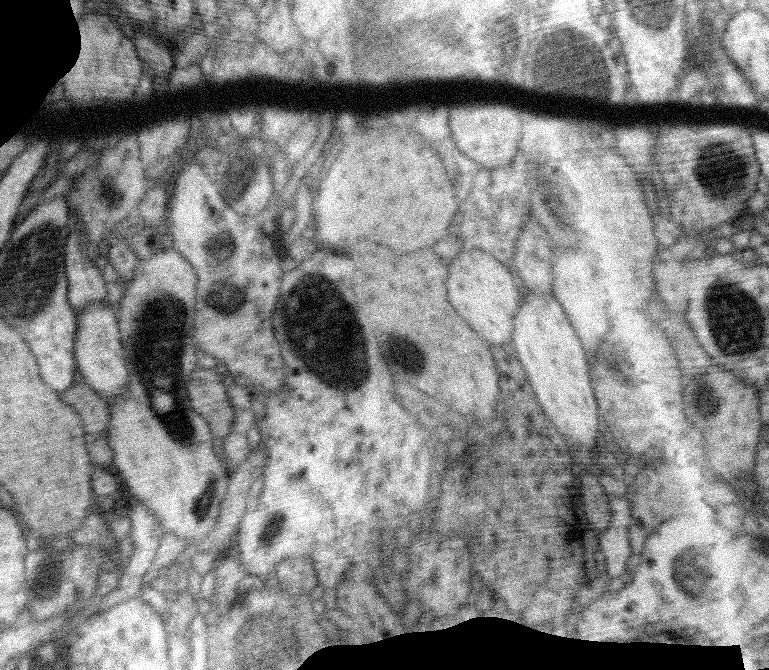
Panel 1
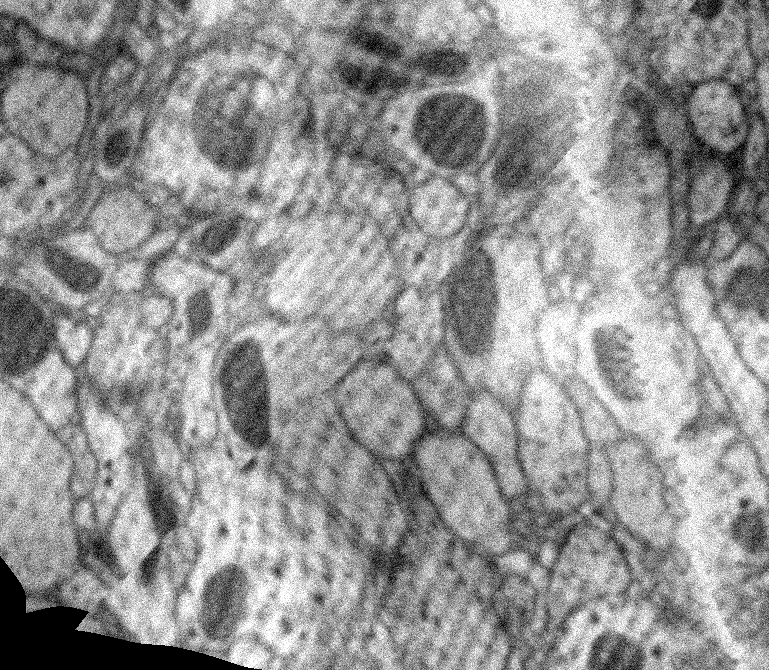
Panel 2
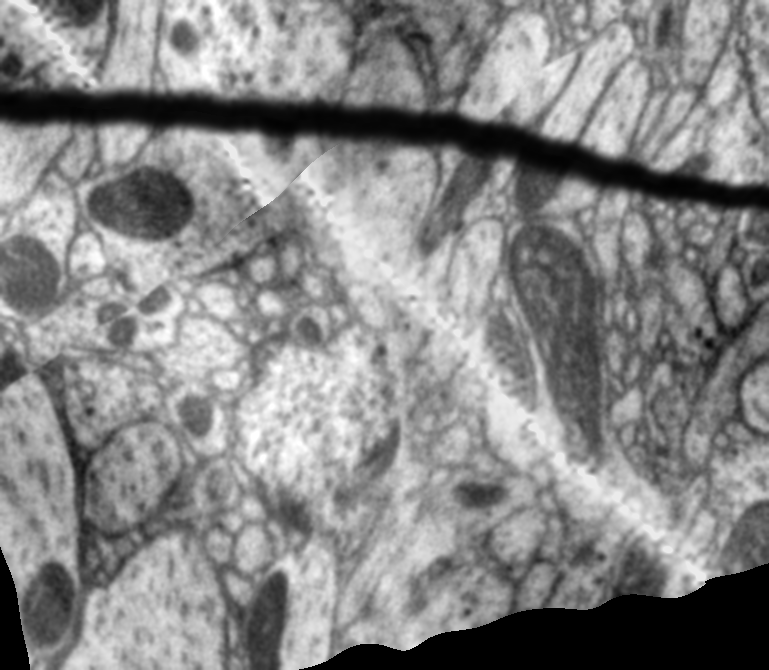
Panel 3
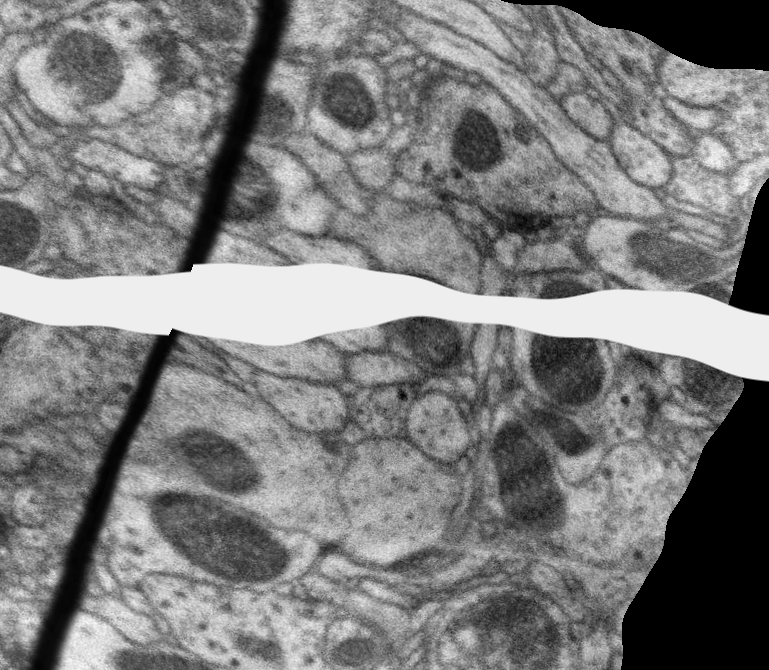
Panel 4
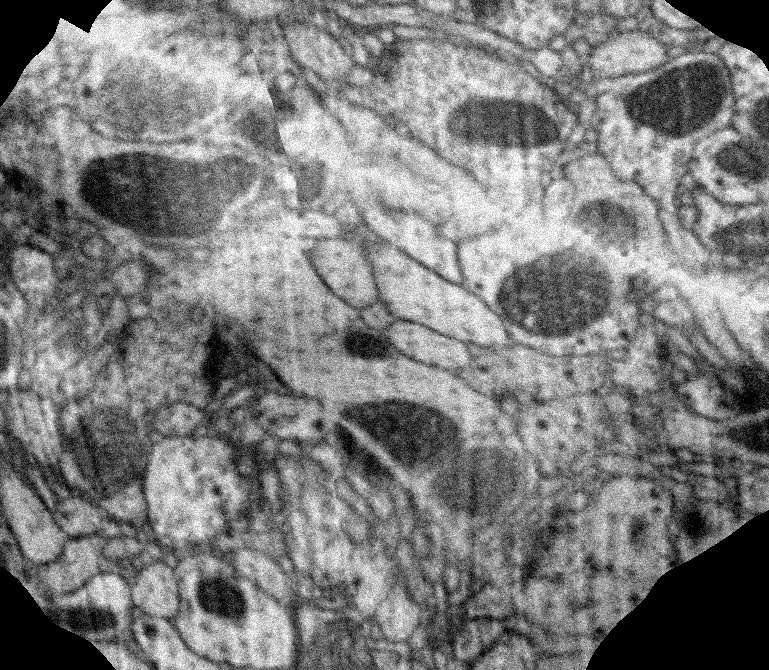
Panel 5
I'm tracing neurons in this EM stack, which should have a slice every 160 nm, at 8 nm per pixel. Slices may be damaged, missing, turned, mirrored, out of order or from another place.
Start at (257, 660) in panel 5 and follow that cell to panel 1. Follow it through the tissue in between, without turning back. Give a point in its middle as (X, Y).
(159, 451)

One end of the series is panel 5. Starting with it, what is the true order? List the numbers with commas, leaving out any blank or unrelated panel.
5, 4, 1, 2, 3

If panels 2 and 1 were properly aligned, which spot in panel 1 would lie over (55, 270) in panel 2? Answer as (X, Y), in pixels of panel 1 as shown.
(99, 197)

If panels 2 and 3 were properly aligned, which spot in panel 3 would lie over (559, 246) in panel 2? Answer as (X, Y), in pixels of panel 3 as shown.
(611, 231)

